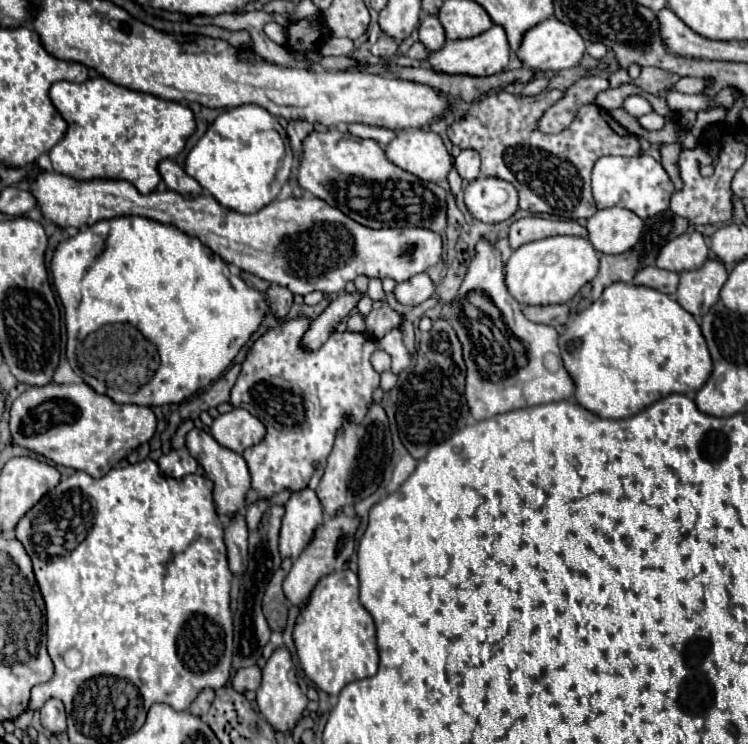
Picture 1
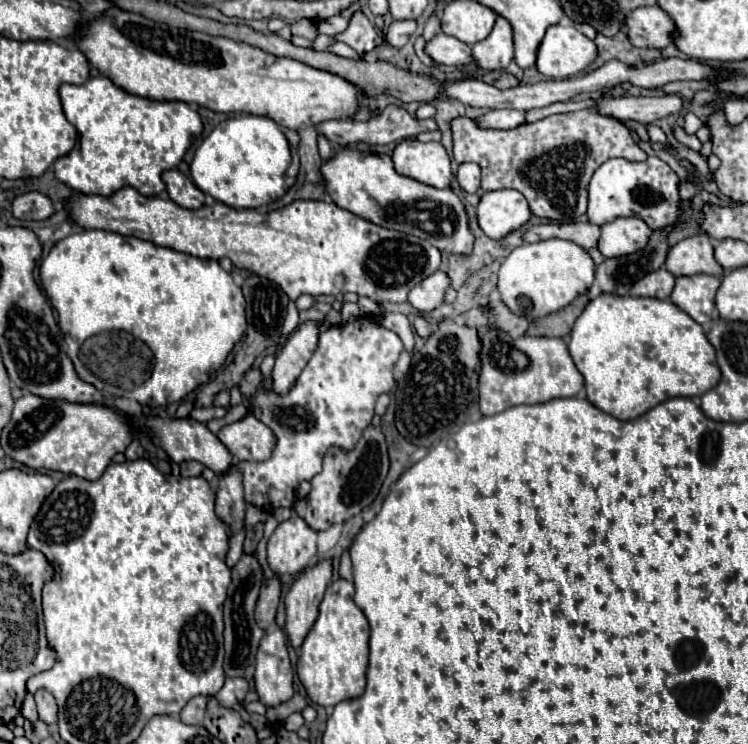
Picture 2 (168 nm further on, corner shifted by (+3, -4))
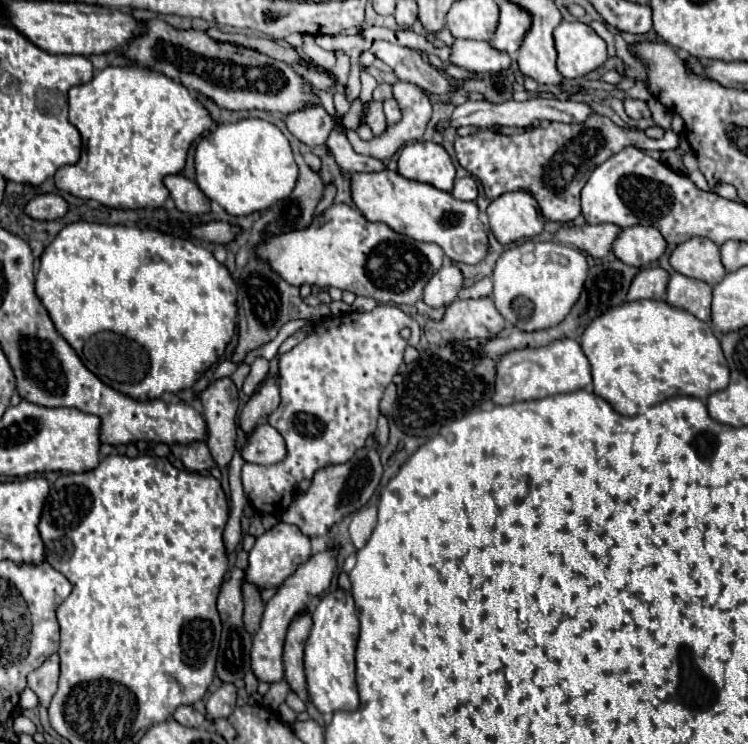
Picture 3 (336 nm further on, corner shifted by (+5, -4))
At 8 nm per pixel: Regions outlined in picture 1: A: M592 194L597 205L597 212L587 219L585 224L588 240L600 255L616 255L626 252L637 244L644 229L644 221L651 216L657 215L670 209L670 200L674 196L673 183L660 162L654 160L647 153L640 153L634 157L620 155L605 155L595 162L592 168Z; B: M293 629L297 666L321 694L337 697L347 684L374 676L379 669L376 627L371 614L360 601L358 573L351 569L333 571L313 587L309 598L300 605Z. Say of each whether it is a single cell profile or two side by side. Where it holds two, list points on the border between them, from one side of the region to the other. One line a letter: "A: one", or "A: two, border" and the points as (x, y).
A: two, border (597, 209), (618, 205), (636, 213), (644, 220)
B: one

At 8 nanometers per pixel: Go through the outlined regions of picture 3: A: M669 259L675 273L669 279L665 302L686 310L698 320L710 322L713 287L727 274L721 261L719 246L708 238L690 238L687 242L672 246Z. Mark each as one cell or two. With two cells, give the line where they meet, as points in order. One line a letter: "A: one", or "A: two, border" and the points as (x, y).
A: two, border (675, 272), (677, 271), (689, 277), (706, 281), (712, 287)

